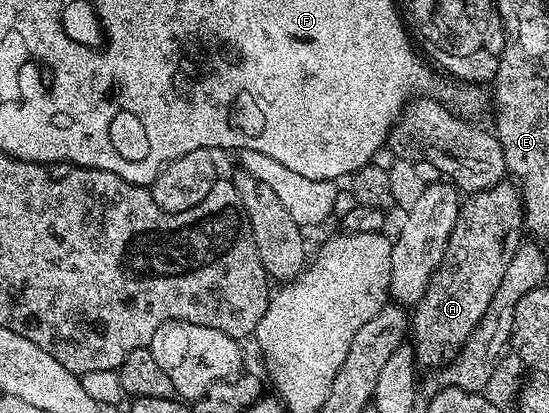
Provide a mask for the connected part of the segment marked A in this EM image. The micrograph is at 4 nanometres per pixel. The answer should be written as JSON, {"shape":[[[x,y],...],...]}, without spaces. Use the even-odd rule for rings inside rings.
{"shape":[[[499,183],[490,189],[481,189],[479,193],[471,193],[458,206],[456,227],[452,227],[452,235],[448,239],[448,247],[444,251],[444,259],[440,267],[432,275],[426,288],[426,298],[418,308],[418,318],[412,322],[415,337],[418,337],[414,347],[414,356],[421,357],[427,364],[445,360],[457,348],[469,332],[474,321],[481,316],[490,299],[498,280],[501,280],[502,270],[506,261],[516,255],[516,251],[524,242],[524,214],[522,211],[522,194],[517,184]]]}

